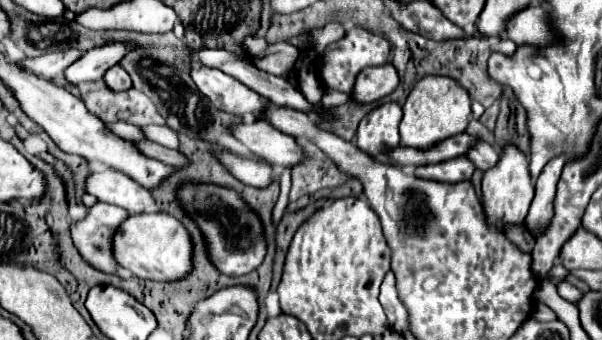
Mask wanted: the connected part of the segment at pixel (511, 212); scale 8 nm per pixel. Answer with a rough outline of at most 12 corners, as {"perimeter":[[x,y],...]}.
{"perimeter":[[506,145],[482,177],[486,223],[524,225],[534,187],[528,159]]}

